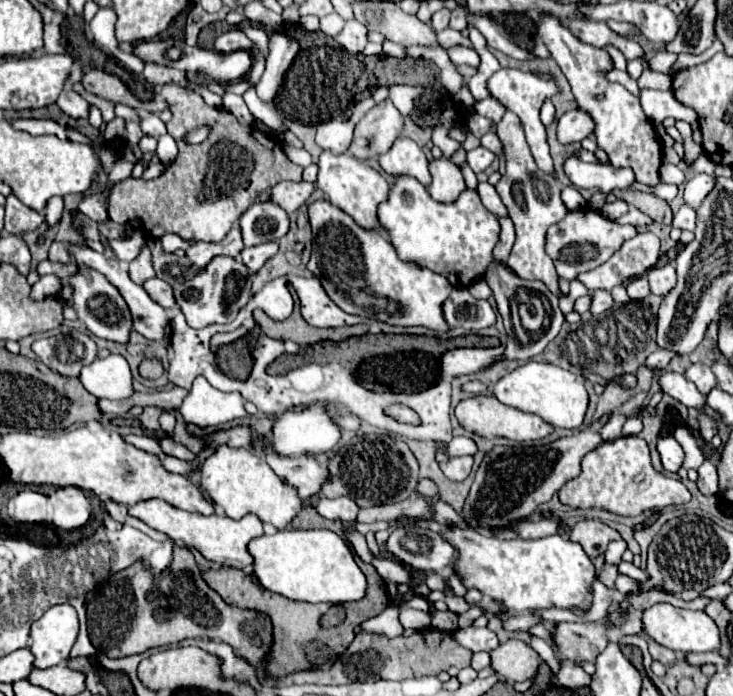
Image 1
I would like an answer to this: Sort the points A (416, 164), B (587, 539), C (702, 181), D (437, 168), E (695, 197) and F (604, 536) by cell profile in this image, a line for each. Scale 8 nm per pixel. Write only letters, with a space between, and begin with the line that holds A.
A
B F
C E
D

